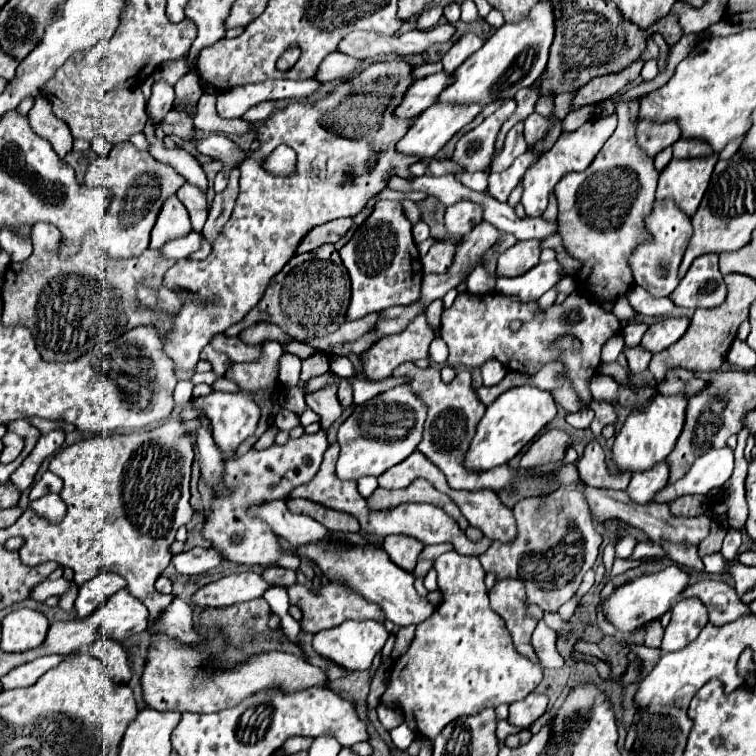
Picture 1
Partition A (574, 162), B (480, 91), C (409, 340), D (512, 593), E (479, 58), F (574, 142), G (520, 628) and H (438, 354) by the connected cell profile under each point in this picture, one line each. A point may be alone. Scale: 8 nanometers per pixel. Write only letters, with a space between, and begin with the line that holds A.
A F
B E
C
D G
H

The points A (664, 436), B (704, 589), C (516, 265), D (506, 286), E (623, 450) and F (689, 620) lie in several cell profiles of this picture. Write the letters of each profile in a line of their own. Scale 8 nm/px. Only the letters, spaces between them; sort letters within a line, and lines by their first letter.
A E
B
C
D
F

